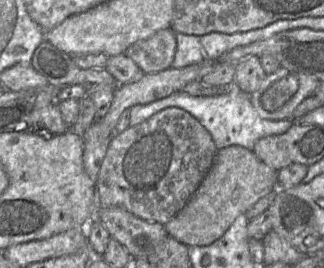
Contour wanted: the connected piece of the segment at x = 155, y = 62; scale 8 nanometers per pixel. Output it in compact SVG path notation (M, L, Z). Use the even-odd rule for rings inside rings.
M163 28L151 37L129 45L123 55L131 59L144 74L171 67L176 51L175 33Z

